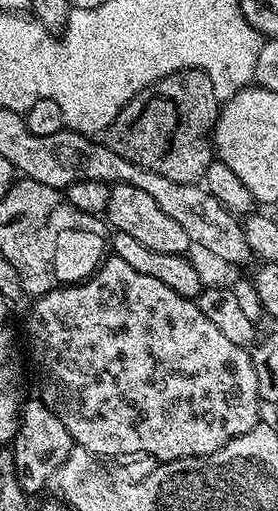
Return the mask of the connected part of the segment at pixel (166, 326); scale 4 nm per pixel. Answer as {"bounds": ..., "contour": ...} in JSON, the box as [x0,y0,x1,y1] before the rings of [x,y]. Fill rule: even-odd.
{"bounds":[25,258,259,462],"contour":[[[109,258],[84,282],[58,287],[45,296],[36,297],[32,304],[33,309],[29,312],[29,321],[25,328],[29,331],[29,352],[33,355],[33,364],[37,367],[38,378],[41,379],[39,398],[56,414],[59,422],[67,426],[67,434],[71,434],[74,445],[84,448],[86,453],[93,455],[94,452],[97,456],[133,456],[136,452],[146,452],[147,455],[154,456],[154,461],[157,462],[210,456],[236,436],[247,434],[247,430],[259,423],[259,397],[255,386],[252,355],[246,349],[235,346],[235,342],[230,342],[205,317],[203,310],[199,310],[197,303],[180,296],[158,278],[141,274],[119,259]]]}

